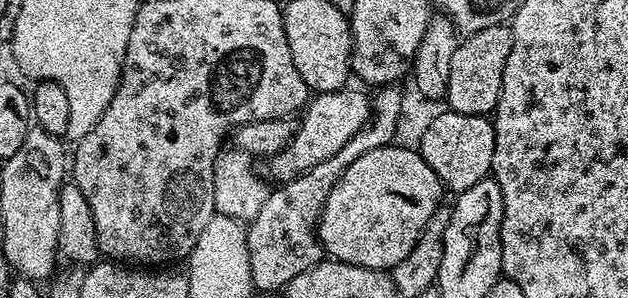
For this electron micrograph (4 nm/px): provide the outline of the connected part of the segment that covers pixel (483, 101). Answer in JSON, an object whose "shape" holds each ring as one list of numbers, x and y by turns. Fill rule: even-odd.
{"shape":[[506,24,488,26,476,34,465,37,459,43,456,54,452,54,452,71,448,73,448,90,444,100,449,111,460,114,490,116,498,107,504,82,504,66,512,50,512,38]]}

